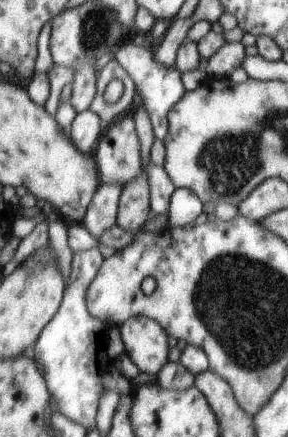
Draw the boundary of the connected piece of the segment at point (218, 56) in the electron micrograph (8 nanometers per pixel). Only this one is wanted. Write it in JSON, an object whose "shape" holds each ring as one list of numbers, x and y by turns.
{"shape":[[226,43,207,62,206,74,208,78,228,82,230,74,235,68,241,67,245,60,245,46,243,43]]}

